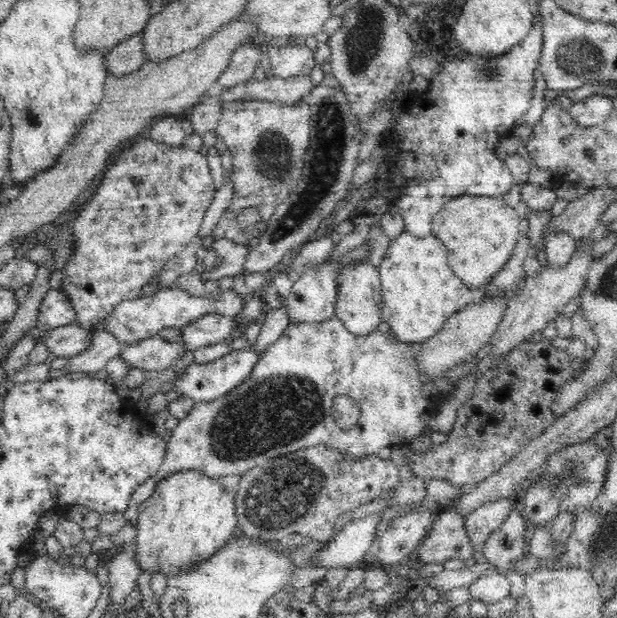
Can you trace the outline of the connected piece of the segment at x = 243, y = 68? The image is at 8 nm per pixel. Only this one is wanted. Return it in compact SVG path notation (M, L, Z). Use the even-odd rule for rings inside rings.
M254 45L241 46L237 53L233 53L228 69L220 73L217 78L222 88L230 88L242 81L253 78L253 72L259 65L264 65L260 58L261 50Z

